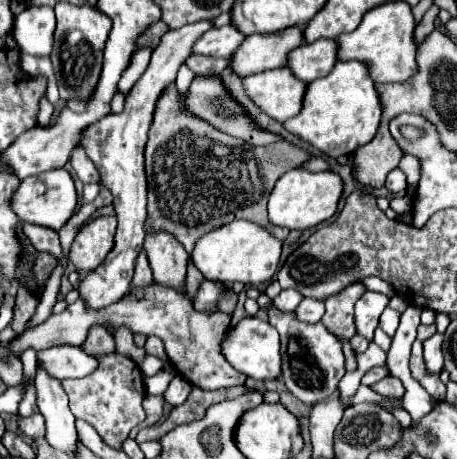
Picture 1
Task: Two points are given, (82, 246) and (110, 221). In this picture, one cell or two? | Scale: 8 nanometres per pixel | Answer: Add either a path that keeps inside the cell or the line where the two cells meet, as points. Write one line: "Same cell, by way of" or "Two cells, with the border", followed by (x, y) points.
Same cell, by way of (96, 233)

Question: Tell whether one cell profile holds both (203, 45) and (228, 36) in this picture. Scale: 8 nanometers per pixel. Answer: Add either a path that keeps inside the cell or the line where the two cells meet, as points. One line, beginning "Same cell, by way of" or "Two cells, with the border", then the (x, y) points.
Same cell, by way of (222, 44)

